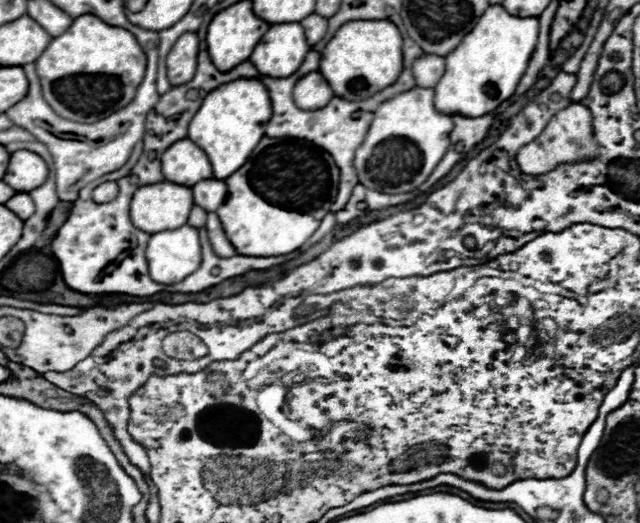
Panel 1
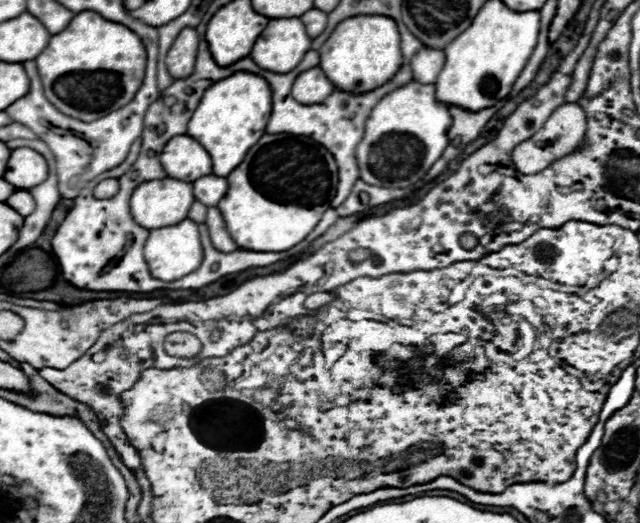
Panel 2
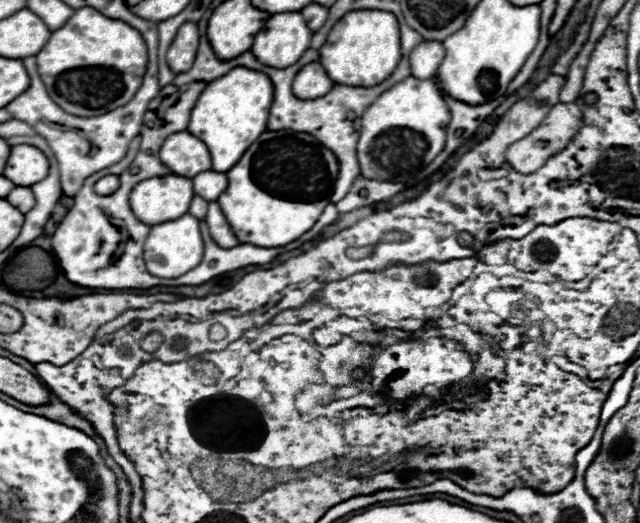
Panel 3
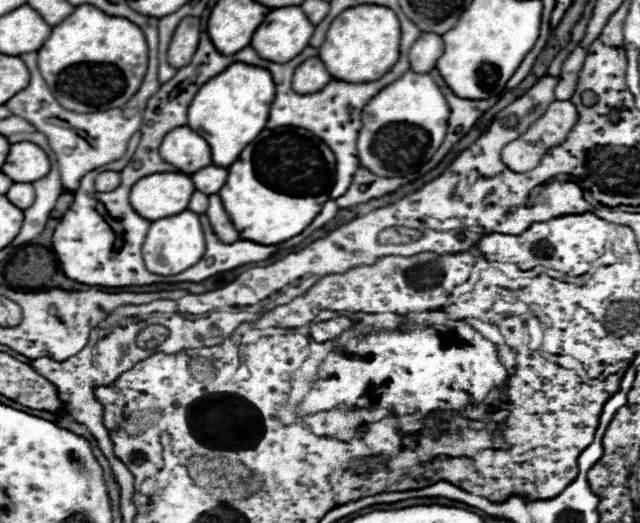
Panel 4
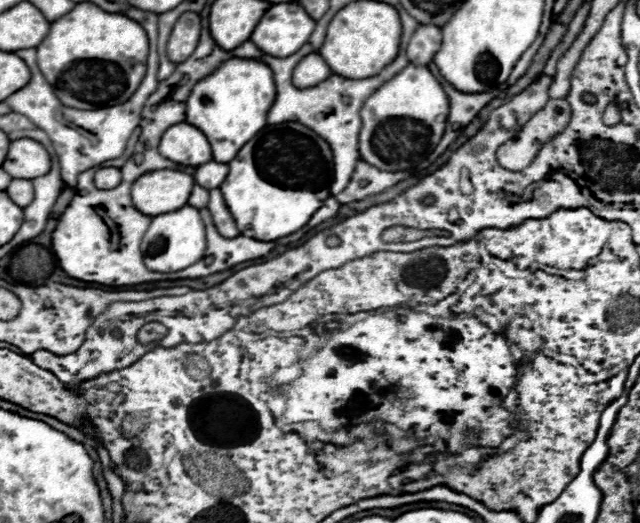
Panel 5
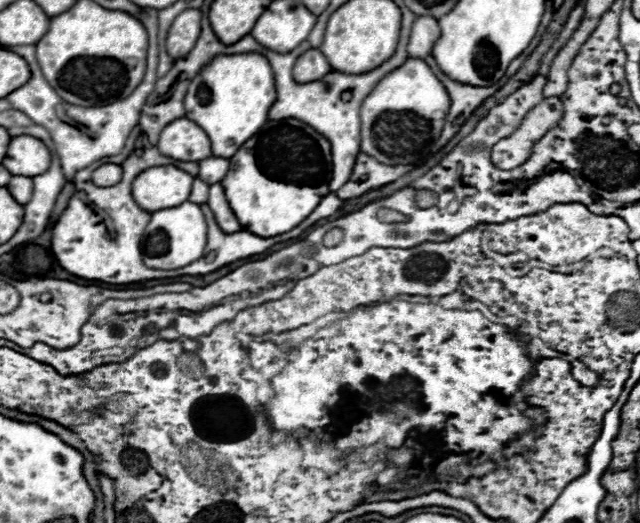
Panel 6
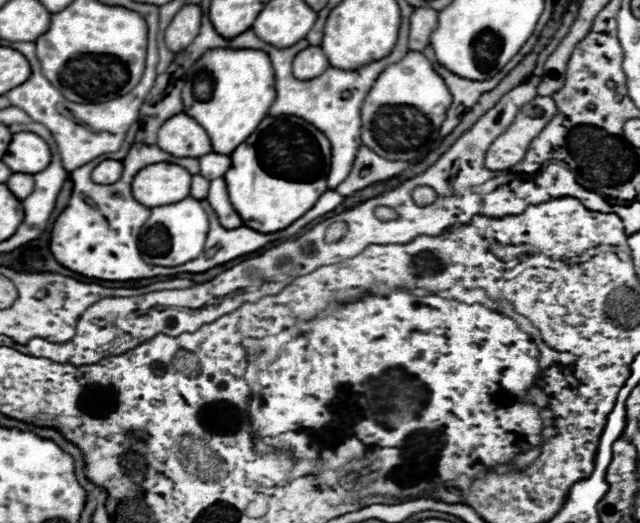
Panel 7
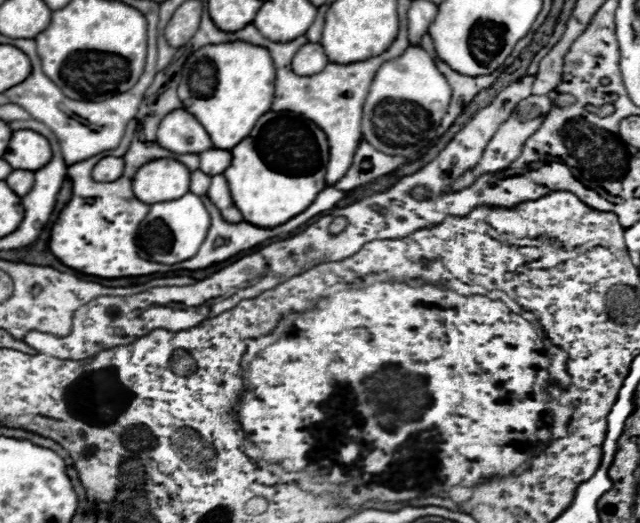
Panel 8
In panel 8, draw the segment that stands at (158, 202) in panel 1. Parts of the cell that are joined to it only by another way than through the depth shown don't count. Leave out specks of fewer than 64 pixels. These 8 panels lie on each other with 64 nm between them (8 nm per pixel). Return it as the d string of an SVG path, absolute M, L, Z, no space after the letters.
M158 158L138 168L132 178L138 200L146 204L180 198L190 188L190 170L172 158Z

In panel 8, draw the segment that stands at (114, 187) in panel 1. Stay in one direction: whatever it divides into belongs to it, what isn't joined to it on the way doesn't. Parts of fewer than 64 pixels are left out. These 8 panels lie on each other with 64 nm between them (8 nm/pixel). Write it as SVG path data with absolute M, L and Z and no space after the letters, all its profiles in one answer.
M106 156L94 166L92 178L96 182L114 182L114 180L118 180L122 176L122 170L124 170L124 158Z

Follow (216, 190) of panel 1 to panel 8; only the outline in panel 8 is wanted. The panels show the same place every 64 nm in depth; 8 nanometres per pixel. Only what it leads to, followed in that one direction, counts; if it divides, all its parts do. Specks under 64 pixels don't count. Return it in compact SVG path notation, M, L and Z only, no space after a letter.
M212 146L210 150L206 150L206 154L200 154L200 170L210 176L222 174L230 166L230 158L232 154L228 150L214 150Z

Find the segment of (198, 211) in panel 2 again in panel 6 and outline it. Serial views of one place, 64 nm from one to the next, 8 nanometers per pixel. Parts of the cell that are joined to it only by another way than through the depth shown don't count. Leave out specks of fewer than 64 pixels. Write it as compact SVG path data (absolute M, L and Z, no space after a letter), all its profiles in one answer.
M194 178L194 182L192 182L190 200L192 200L192 202L198 202L198 204L204 204L204 202L208 200L208 186L206 186L206 182L202 182L200 178Z

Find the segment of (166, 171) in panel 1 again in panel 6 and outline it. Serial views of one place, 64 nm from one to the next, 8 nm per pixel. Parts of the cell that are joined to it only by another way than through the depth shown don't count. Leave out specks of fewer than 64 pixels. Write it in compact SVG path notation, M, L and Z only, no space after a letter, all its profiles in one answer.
M178 118L164 126L156 146L162 154L184 162L198 162L212 154L208 136L188 118Z

